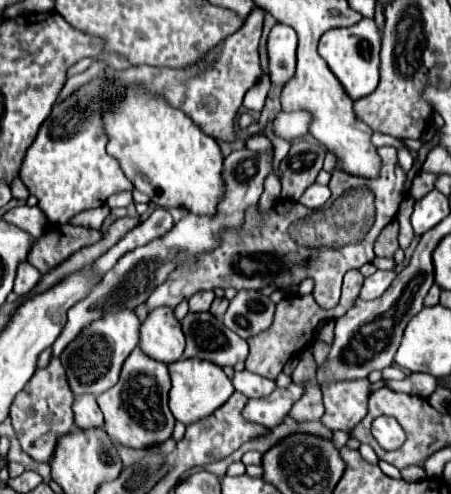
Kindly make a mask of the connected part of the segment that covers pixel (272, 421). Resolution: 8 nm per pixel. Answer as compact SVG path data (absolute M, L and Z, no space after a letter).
M292 382L288 388L276 388L270 396L260 400L248 400L244 408L244 418L256 424L262 424L266 428L276 428L282 424L282 420L288 416L292 404L300 400L300 394L304 394L304 386Z

